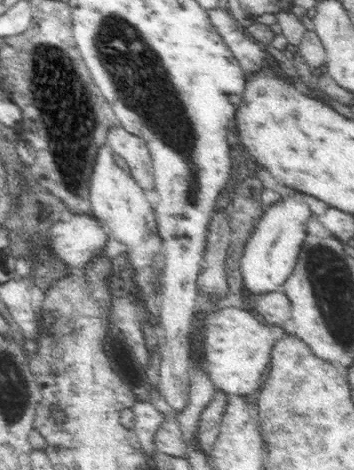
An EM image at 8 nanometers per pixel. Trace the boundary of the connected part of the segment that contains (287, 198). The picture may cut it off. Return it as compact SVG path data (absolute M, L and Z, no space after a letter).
M291 188L281 192L282 199L263 208L263 214L258 220L245 249L240 257L239 266L245 286L245 294L251 300L259 294L267 294L280 289L282 284L291 276L295 268L303 242L305 242L305 224L314 218L309 206L298 195L301 192Z

